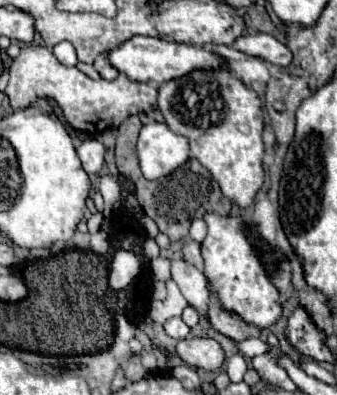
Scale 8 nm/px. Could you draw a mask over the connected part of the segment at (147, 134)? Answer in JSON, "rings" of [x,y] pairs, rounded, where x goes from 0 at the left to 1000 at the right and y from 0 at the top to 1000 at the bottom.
{"rings":[[[445,309],[415,334],[409,400],[421,441],[439,456],[469,456],[558,410],[558,349],[516,339],[493,314]]]}

